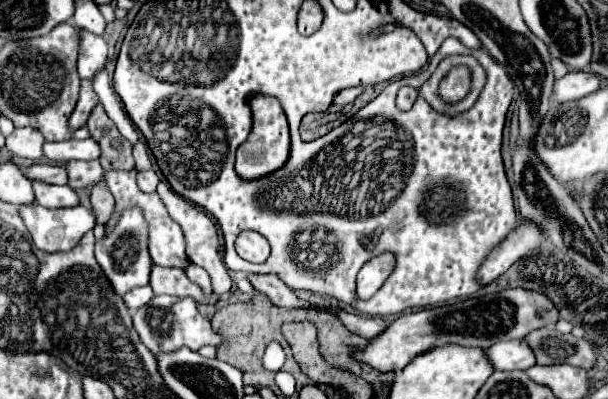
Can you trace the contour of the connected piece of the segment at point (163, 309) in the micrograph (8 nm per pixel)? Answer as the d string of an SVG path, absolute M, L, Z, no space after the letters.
M156 296L154 300L148 302L148 306L142 306L140 310L134 312L132 316L134 328L142 340L142 344L152 352L152 354L170 354L180 350L182 346L190 350L200 350L202 346L220 346L222 336L216 334L210 326L210 320L200 316L196 310L194 298L172 298L172 296Z

